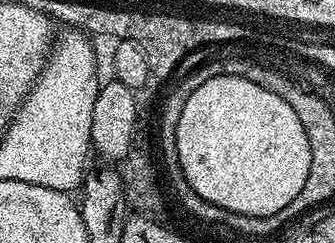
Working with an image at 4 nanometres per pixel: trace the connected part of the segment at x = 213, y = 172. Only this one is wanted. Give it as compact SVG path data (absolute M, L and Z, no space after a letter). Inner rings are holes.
M239 73L212 75L209 79L201 78L199 82L198 89L194 89L194 93L191 93L182 108L176 131L177 157L190 189L206 202L220 206L223 212L233 210L234 213L246 213L251 217L266 217L285 208L301 192L310 173L310 141L306 141L306 133L302 129L302 121L298 121L298 113L294 113L292 106L282 97L278 97L278 93L266 89L261 83L244 79Z

